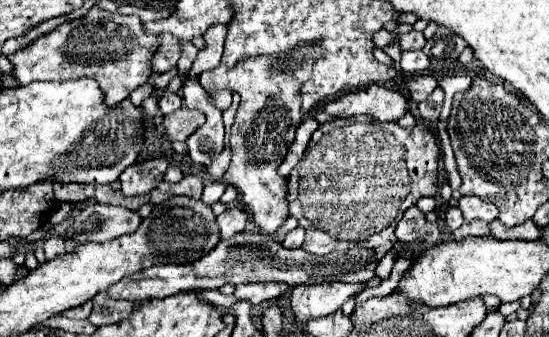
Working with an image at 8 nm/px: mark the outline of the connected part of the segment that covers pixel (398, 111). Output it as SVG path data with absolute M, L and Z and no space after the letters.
M370 85L368 89L342 95L336 101L330 101L324 111L334 117L352 117L352 115L370 115L376 121L398 121L408 111L410 99L398 91Z

